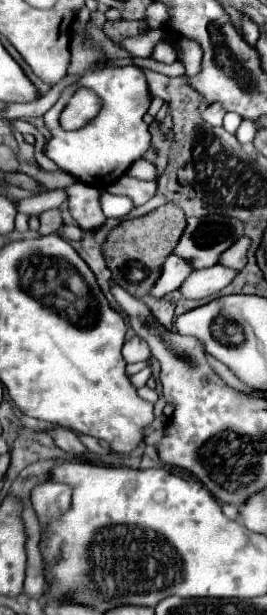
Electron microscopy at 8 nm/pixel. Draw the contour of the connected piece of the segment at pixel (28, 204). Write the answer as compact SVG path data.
M52 190L52 192L42 192L36 196L28 196L16 202L18 212L26 214L26 216L38 216L40 212L48 210L48 208L58 208L62 202L66 202L68 196L64 194L64 190Z

